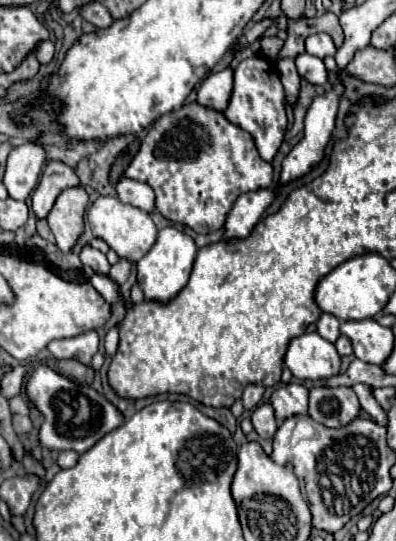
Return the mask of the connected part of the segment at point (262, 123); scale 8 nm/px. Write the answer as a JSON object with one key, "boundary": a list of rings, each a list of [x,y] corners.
{"boundary":[[[253,55],[243,59],[233,73],[233,91],[223,115],[237,127],[251,133],[259,155],[265,161],[271,161],[279,151],[287,127],[285,117],[285,91],[279,81],[279,73],[275,65],[263,55]]]}

